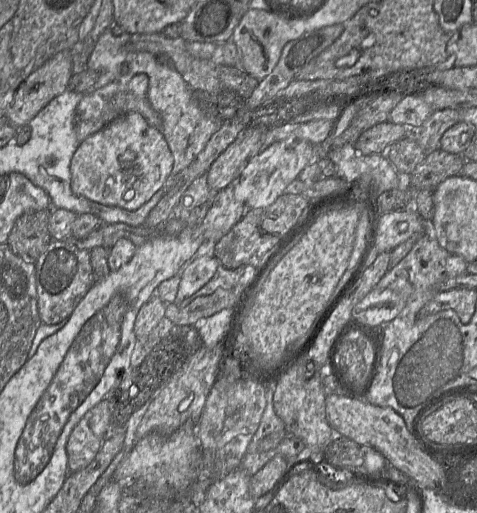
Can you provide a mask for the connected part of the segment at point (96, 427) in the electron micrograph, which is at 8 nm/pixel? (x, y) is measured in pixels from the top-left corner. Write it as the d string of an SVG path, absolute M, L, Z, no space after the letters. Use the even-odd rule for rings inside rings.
M104 398L83 415L66 442L69 473L92 462L106 438L109 422L109 398Z

